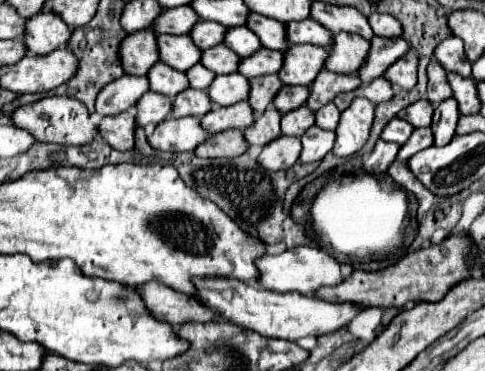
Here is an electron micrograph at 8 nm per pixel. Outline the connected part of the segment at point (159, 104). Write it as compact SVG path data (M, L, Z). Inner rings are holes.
M149 91L139 101L139 107L137 107L137 125L141 125L141 127L145 127L149 123L159 125L161 121L165 121L169 117L171 109L173 109L173 99L171 97Z

